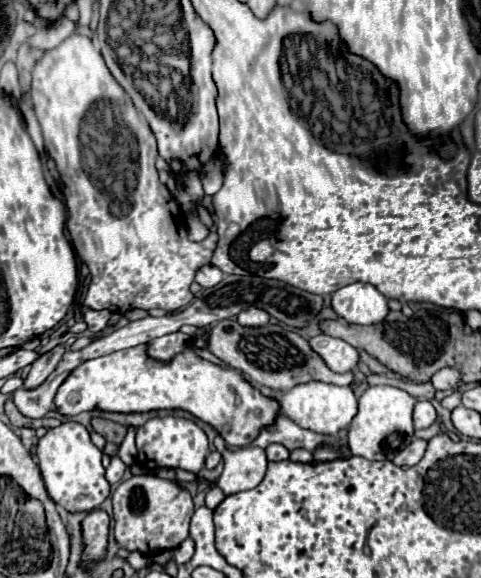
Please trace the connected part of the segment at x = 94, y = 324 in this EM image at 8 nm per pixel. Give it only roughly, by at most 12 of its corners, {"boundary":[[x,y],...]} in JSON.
{"boundary":[[88,310],[84,312],[84,322],[92,334],[106,328],[110,318],[108,310]]}

